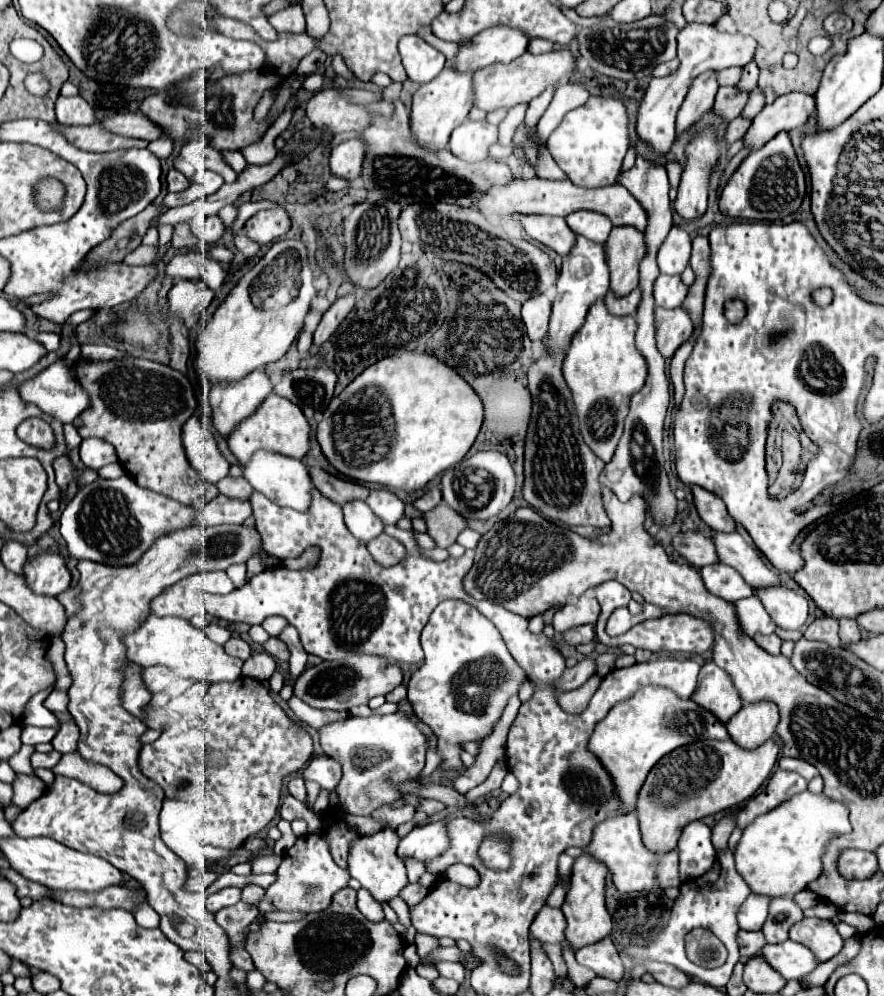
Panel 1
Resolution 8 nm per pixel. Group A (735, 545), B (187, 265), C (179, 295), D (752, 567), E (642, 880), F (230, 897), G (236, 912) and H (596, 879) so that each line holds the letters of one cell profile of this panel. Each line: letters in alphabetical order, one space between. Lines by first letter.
A D
B
C
E
F
G
H

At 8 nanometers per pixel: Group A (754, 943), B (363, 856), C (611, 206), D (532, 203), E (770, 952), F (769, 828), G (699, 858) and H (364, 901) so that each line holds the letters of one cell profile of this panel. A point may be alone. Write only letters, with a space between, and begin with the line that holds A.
A
B
C D
E
F
G
H

